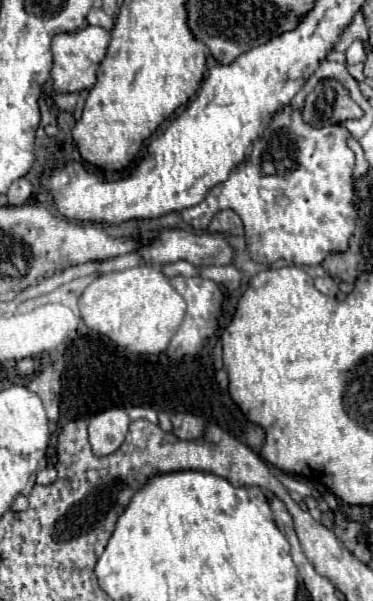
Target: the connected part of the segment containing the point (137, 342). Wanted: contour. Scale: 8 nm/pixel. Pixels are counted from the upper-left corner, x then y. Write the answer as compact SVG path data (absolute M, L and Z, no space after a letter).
M138 265L132 269L98 275L84 289L78 305L82 319L90 329L108 335L116 345L138 355L164 353L186 313L182 295L154 265Z

